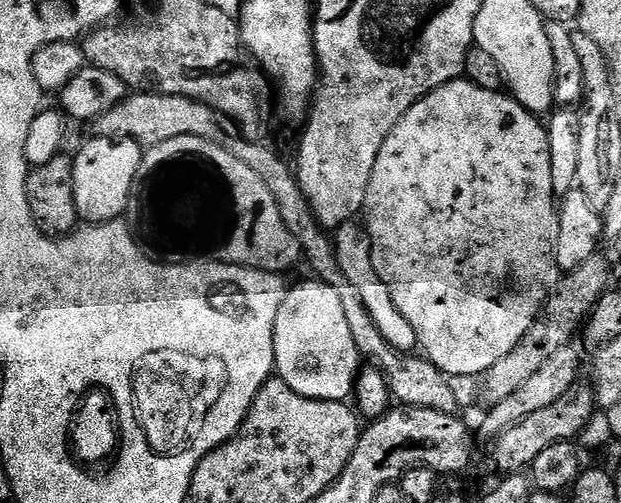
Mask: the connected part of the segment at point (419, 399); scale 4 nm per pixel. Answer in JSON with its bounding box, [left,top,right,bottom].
[92,92,458,415]

